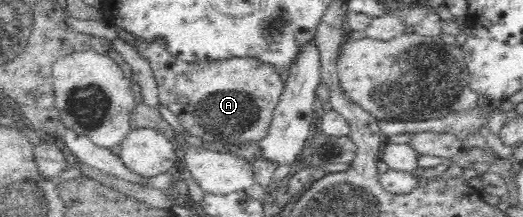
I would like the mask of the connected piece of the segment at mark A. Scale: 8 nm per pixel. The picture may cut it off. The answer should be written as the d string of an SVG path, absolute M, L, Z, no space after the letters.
M137 39L134 47L153 69L160 104L176 115L189 135L202 139L205 149L225 153L229 144L239 144L243 140L258 142L267 134L285 81L284 75L273 66L264 65L260 60L249 57L205 61L201 64L183 62L169 54L166 44L161 41L147 43Z

